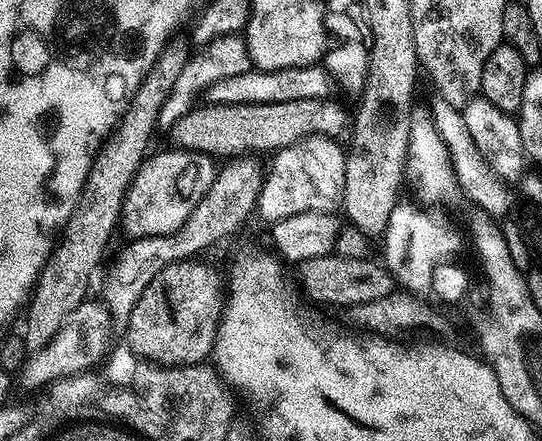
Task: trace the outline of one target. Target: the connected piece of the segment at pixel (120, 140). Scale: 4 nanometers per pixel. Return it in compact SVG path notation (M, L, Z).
M172 37L163 44L155 63L143 74L141 85L127 102L127 108L119 125L103 140L95 159L83 183L83 192L79 203L73 209L69 221L57 242L51 249L51 256L45 261L35 289L29 296L25 307L27 324L21 328L21 334L27 343L28 352L36 351L46 345L58 333L61 325L88 298L87 290L91 287L91 274L99 267L107 246L111 243L111 234L115 226L120 226L123 215L123 198L139 171L139 164L147 158L151 143L151 134L159 127L161 105L165 105L165 97L173 93L173 84L181 69L185 69L185 61L191 58L193 47L186 38Z

